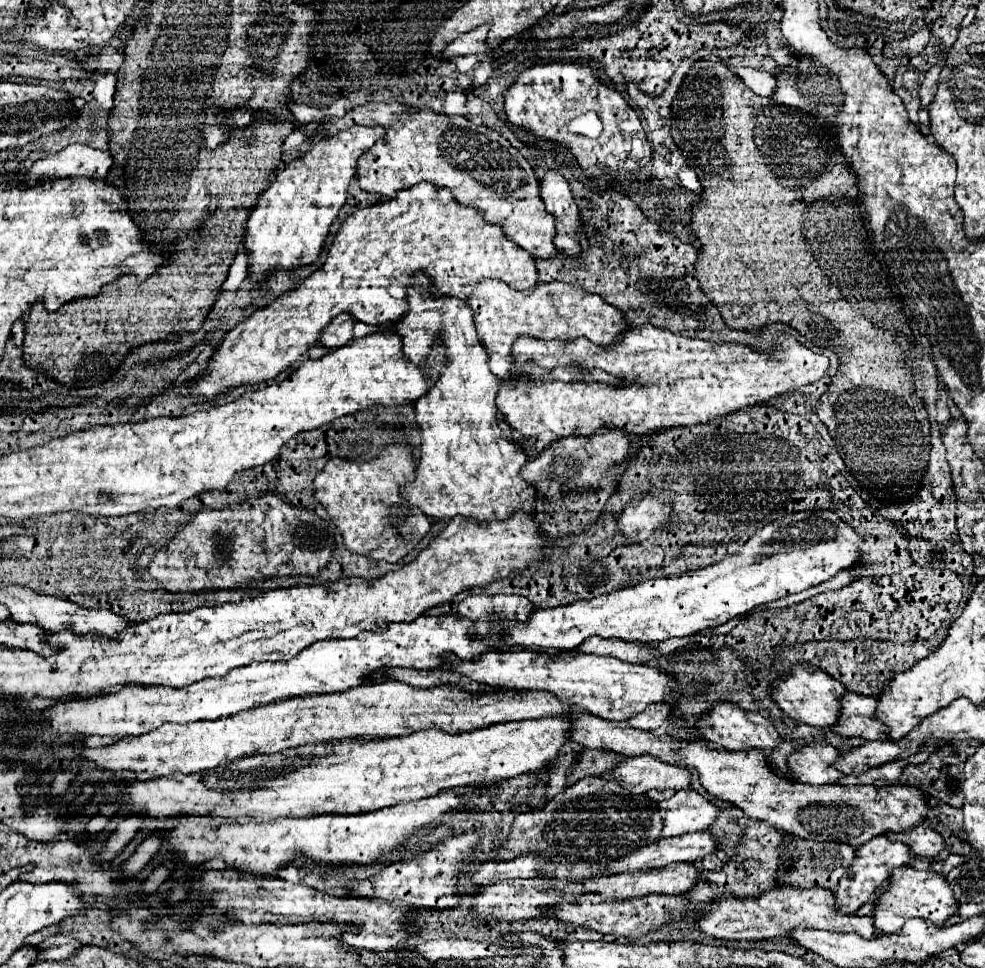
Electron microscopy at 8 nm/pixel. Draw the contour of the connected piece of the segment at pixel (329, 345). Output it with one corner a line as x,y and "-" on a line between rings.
339,314
323,328
319,344
327,350
335,350
349,344
353,340
353,324
355,320
351,318
351,314

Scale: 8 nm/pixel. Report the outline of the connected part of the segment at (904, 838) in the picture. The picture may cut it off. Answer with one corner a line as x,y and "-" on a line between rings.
925,824
913,826
903,832
887,832
885,836
889,840
907,844
915,856
923,856
923,858
937,858
939,852
945,848
945,842
941,840
941,836

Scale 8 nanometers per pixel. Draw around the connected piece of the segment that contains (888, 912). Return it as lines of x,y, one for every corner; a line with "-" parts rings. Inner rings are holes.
903,866
891,872
889,886
879,894
875,904
875,928
883,934
891,934
901,930
905,920
909,918
923,918
937,926
941,926
949,916
953,916
959,910
957,900
953,898
953,890
949,890
949,882
945,882
945,876
933,872
933,870
915,870
911,866

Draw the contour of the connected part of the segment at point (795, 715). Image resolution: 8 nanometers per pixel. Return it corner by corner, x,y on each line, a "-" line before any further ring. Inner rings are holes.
809,662
795,664
793,670
789,674
785,674
771,688
773,702
777,702
777,706
787,716
791,716
797,722
803,722
803,724
809,724
815,728
823,728
823,730
827,730
827,726
833,726
833,722
837,722
841,694
845,694
845,686
841,682
837,682
835,678
831,678
829,674
825,674
823,670
811,666

